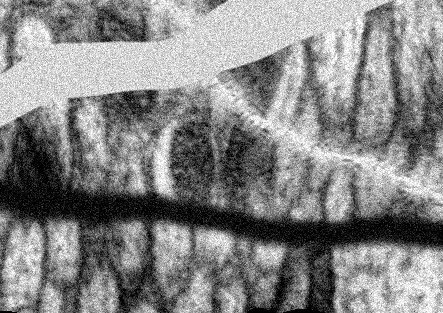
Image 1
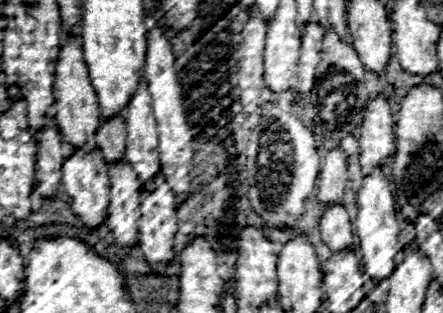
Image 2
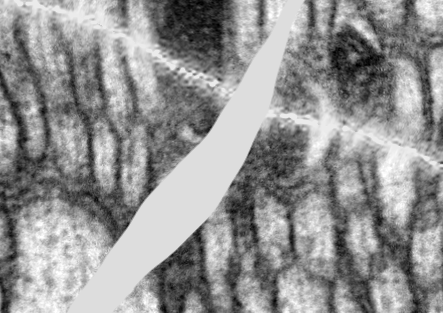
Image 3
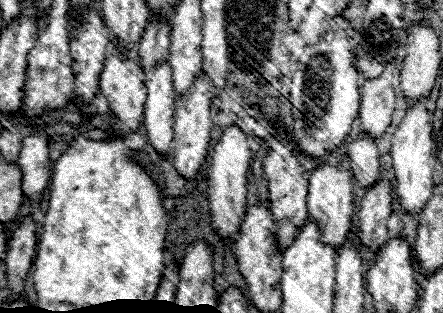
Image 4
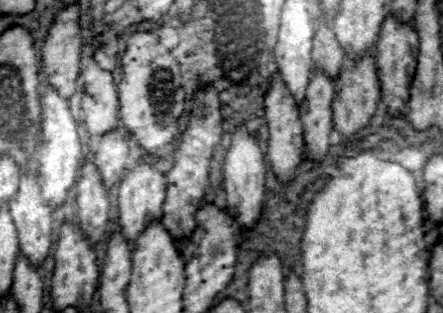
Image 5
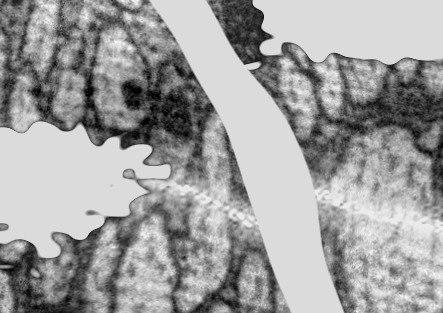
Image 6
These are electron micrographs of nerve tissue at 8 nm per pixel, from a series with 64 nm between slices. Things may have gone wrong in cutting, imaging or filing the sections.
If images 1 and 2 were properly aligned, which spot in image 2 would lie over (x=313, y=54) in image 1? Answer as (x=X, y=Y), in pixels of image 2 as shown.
(x=140, y=67)

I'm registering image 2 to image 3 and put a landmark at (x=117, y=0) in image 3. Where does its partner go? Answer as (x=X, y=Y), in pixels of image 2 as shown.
(x=139, y=33)

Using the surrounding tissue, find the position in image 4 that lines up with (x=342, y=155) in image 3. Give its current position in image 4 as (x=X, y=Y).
(x=363, y=142)

